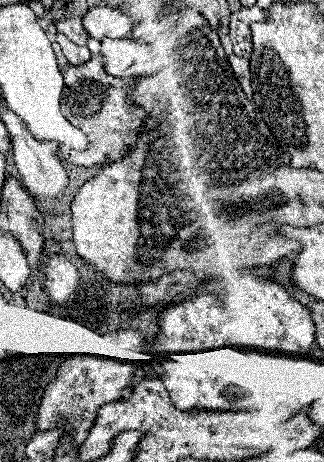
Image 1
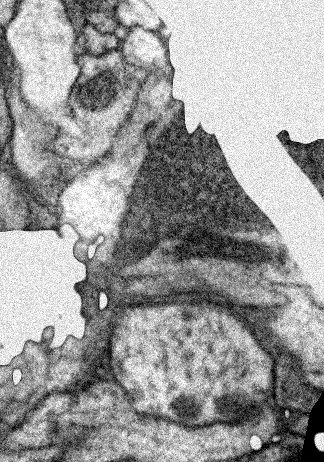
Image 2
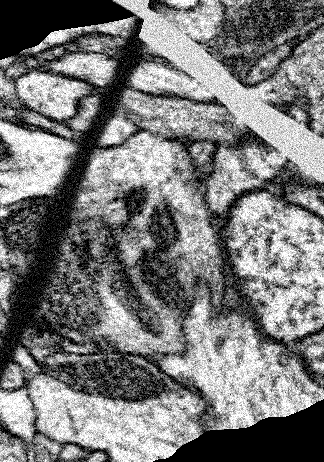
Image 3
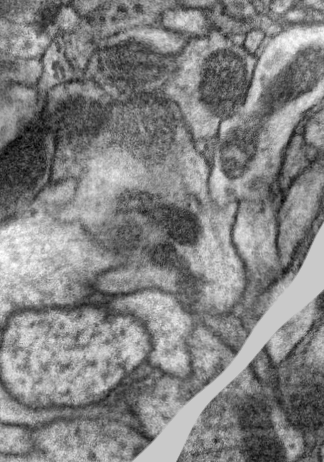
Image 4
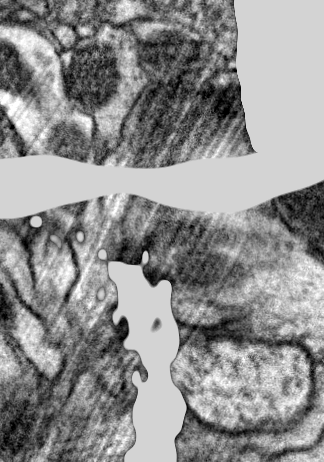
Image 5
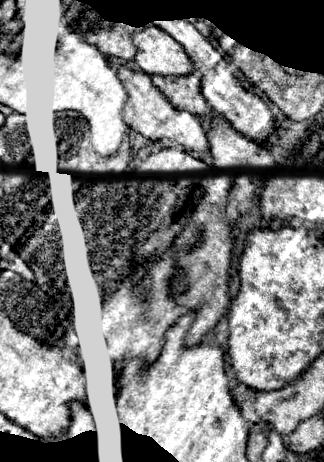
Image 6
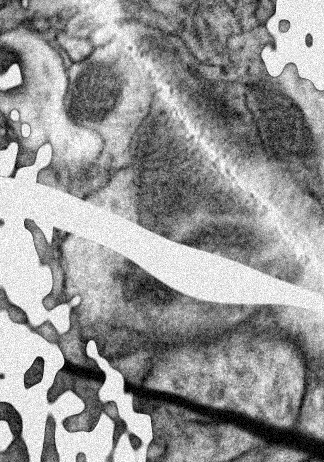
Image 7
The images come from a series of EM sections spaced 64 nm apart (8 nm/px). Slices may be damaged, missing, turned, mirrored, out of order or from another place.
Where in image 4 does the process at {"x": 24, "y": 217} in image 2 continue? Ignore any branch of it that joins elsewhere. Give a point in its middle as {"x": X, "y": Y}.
{"x": 299, "y": 154}

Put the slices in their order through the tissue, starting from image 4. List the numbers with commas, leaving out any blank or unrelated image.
4, 5, 3, 7, 6, 1, 2

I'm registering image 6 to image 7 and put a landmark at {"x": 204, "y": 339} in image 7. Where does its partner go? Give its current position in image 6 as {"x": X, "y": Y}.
{"x": 238, "y": 280}

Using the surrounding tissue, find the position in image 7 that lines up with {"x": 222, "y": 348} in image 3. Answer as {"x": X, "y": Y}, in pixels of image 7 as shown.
{"x": 301, "y": 274}

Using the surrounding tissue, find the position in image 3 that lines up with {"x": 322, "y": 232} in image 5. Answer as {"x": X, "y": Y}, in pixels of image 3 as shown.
{"x": 169, "y": 390}

